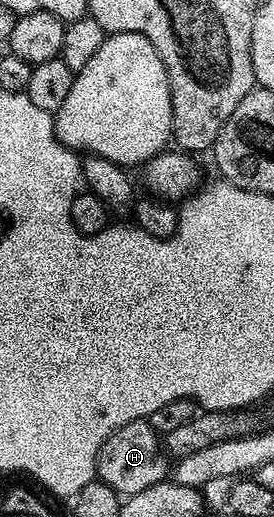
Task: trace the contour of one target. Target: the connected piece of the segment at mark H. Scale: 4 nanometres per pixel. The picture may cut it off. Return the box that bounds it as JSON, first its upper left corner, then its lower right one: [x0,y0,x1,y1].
[96,419,171,497]

